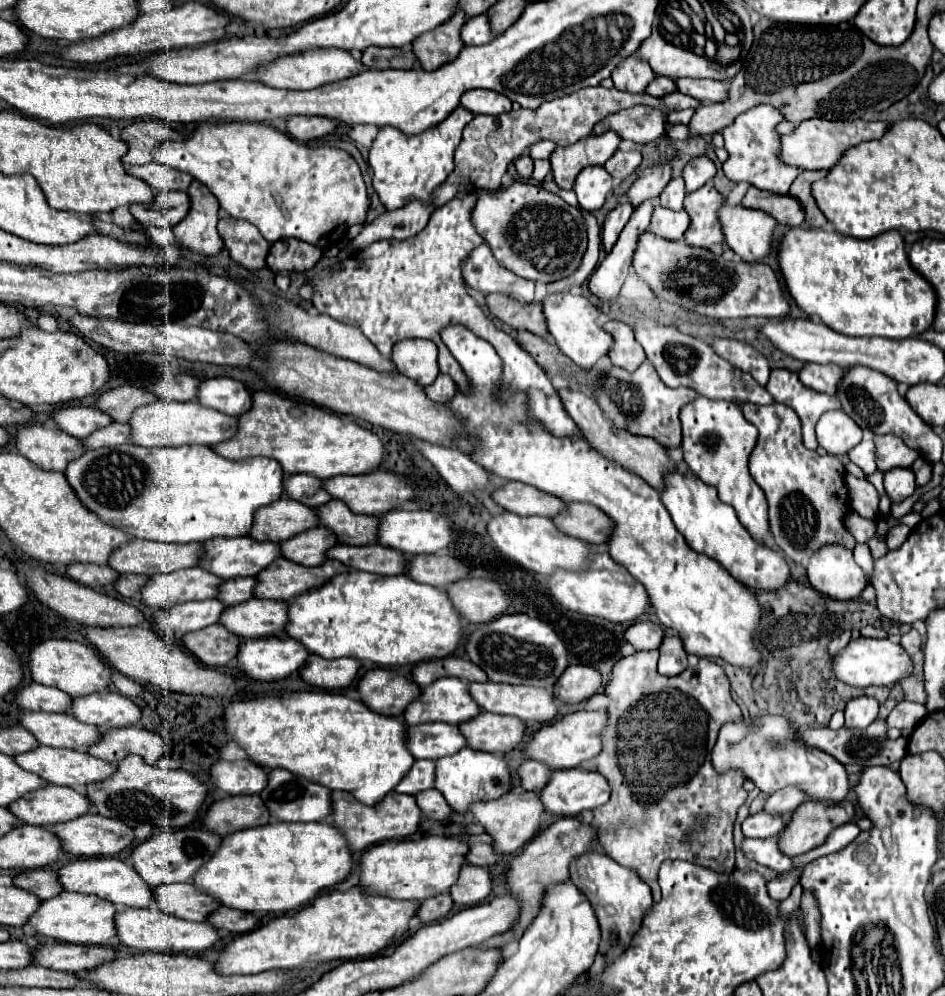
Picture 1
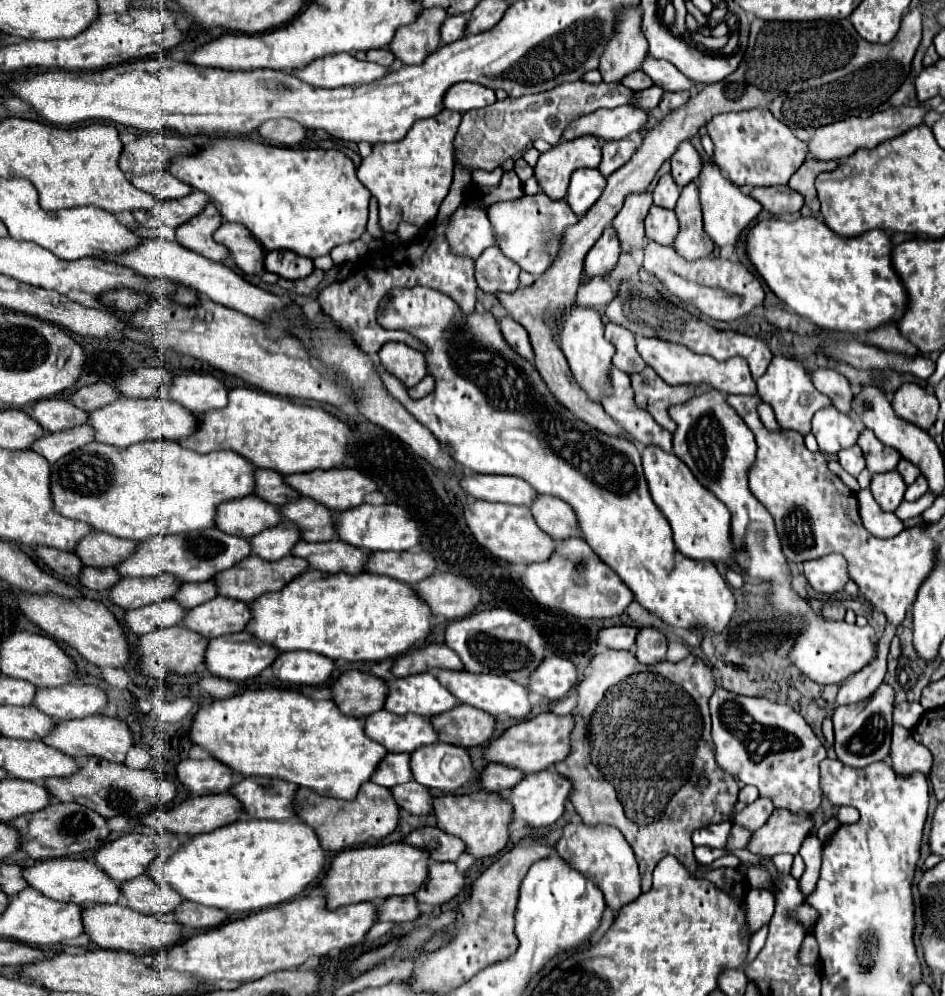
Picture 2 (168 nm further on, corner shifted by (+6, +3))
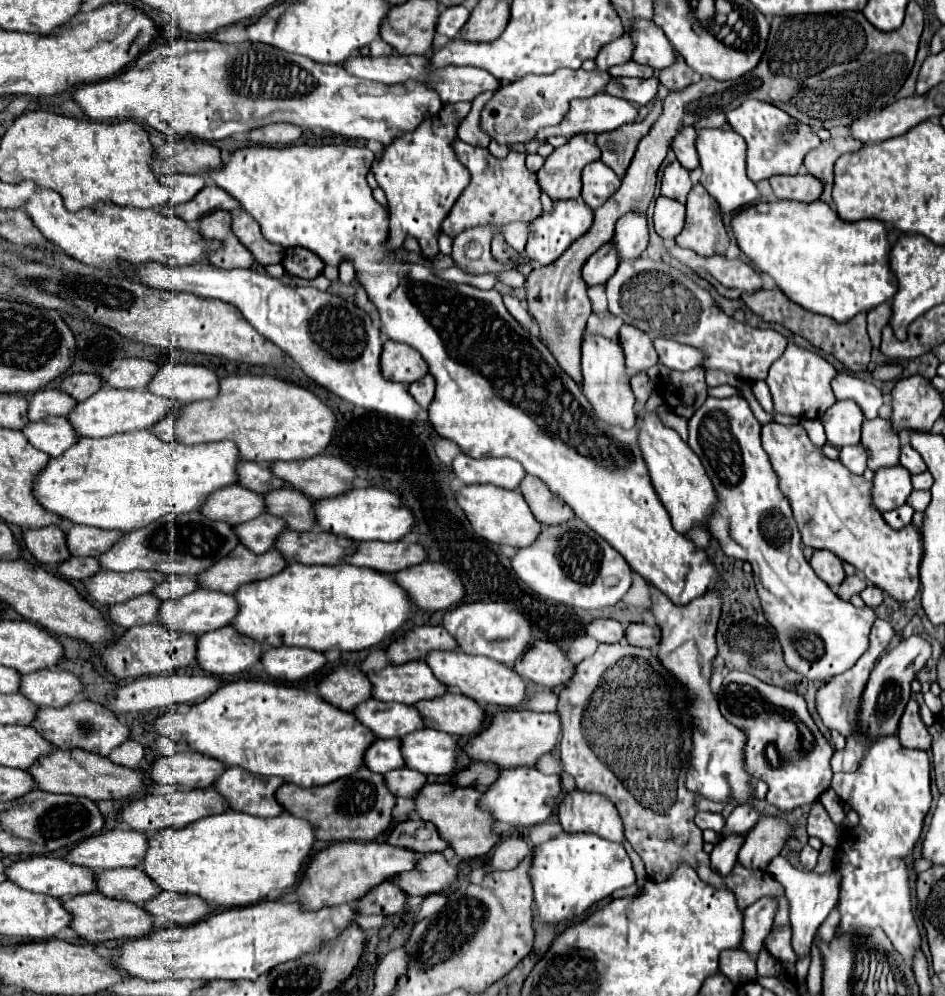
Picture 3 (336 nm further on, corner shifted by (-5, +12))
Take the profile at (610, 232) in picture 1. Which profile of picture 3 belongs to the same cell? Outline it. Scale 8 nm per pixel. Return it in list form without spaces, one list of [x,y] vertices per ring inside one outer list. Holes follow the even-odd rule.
[[[606,244],[586,260],[582,268],[582,278],[586,286],[604,284],[616,272],[616,266],[618,266],[616,248],[612,244]]]

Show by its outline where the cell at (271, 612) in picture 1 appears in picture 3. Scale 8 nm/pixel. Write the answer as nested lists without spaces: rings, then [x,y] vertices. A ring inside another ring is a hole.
[[[194,590],[192,594],[186,594],[184,598],[178,600],[166,600],[160,606],[158,612],[158,622],[162,626],[166,626],[168,630],[180,630],[186,634],[204,634],[208,630],[218,630],[222,626],[228,626],[232,622],[232,618],[236,616],[238,606],[232,594],[224,594],[224,592],[212,592],[212,590]]]

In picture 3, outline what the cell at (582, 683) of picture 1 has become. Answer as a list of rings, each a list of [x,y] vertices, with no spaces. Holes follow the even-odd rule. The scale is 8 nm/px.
[[[536,640],[532,644],[532,650],[528,650],[528,654],[520,658],[520,662],[516,662],[514,670],[534,684],[554,688],[564,686],[572,678],[574,664],[554,642]]]

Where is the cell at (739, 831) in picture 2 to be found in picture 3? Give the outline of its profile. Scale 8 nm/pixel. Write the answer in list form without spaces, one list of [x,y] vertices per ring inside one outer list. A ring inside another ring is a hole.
[[[724,836],[722,842],[714,846],[710,860],[712,860],[712,868],[718,870],[720,876],[728,876],[732,872],[742,842],[744,842],[744,836]]]

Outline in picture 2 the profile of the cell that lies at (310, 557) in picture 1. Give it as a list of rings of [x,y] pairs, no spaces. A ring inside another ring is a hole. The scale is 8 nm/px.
[[[281,521],[279,527],[267,529],[261,535],[253,537],[249,543],[253,547],[253,553],[267,561],[277,561],[287,555],[291,555],[295,543],[301,541],[301,529],[295,523]]]

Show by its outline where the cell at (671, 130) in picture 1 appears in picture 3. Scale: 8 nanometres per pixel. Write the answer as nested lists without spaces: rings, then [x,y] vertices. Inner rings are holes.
[[[560,68],[550,76],[524,76],[518,82],[502,86],[494,92],[492,100],[482,110],[482,130],[494,138],[498,144],[516,144],[534,140],[538,128],[556,126],[562,122],[568,110],[568,102],[574,98],[590,98],[598,92],[604,92],[604,86],[610,82],[608,72],[600,70],[568,70]]]

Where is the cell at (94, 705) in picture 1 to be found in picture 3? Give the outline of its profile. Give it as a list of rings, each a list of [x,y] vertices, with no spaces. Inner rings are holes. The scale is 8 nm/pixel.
[[[54,668],[24,674],[20,680],[20,694],[32,700],[36,706],[52,708],[60,708],[68,702],[84,698],[80,678],[70,672]]]

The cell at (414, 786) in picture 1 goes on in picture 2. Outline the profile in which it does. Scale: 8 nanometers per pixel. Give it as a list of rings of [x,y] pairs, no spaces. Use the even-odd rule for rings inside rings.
[[[389,753],[385,757],[385,761],[377,767],[377,773],[371,777],[371,781],[377,785],[383,785],[387,789],[401,785],[401,783],[407,783],[413,779],[409,763],[411,763],[411,755]]]

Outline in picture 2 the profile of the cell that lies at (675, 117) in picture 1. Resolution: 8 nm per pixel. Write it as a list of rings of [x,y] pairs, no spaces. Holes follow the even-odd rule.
[[[683,91],[683,93],[665,93],[661,103],[659,103],[659,109],[661,109],[663,115],[667,115],[667,113],[679,109],[681,105],[685,105],[687,101],[689,101],[689,93],[687,91]]]

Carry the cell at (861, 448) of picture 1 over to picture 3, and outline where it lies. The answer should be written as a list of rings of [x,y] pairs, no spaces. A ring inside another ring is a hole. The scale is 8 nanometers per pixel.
[[[856,444],[856,446],[844,446],[840,448],[840,462],[852,472],[852,474],[862,474],[866,470],[866,450],[864,446]]]

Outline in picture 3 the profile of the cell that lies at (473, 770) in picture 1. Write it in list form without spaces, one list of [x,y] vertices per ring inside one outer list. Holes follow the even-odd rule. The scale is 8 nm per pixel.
[[[422,728],[400,738],[400,750],[408,768],[422,774],[446,776],[456,764],[456,742],[450,734]]]

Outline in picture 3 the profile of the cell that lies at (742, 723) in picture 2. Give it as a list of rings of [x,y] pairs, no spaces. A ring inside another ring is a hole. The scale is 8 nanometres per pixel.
[[[730,672],[722,682],[718,700],[722,716],[748,736],[744,748],[746,770],[768,784],[768,804],[788,814],[802,804],[816,802],[820,794],[830,788],[830,758],[834,750],[820,734],[800,694],[760,682],[748,672]]]

